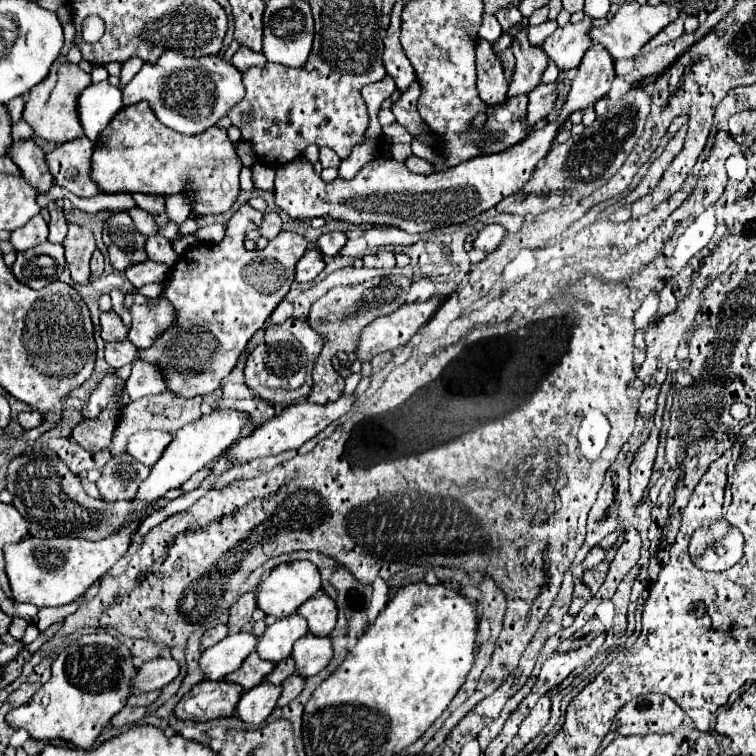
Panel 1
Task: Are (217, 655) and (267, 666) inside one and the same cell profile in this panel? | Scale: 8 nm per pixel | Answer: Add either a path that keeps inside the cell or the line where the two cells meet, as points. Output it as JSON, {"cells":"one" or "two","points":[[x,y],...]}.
{"cells":"two","points":[[225,679],[229,673],[238,671],[239,667],[241,667],[251,653],[256,652]]}

